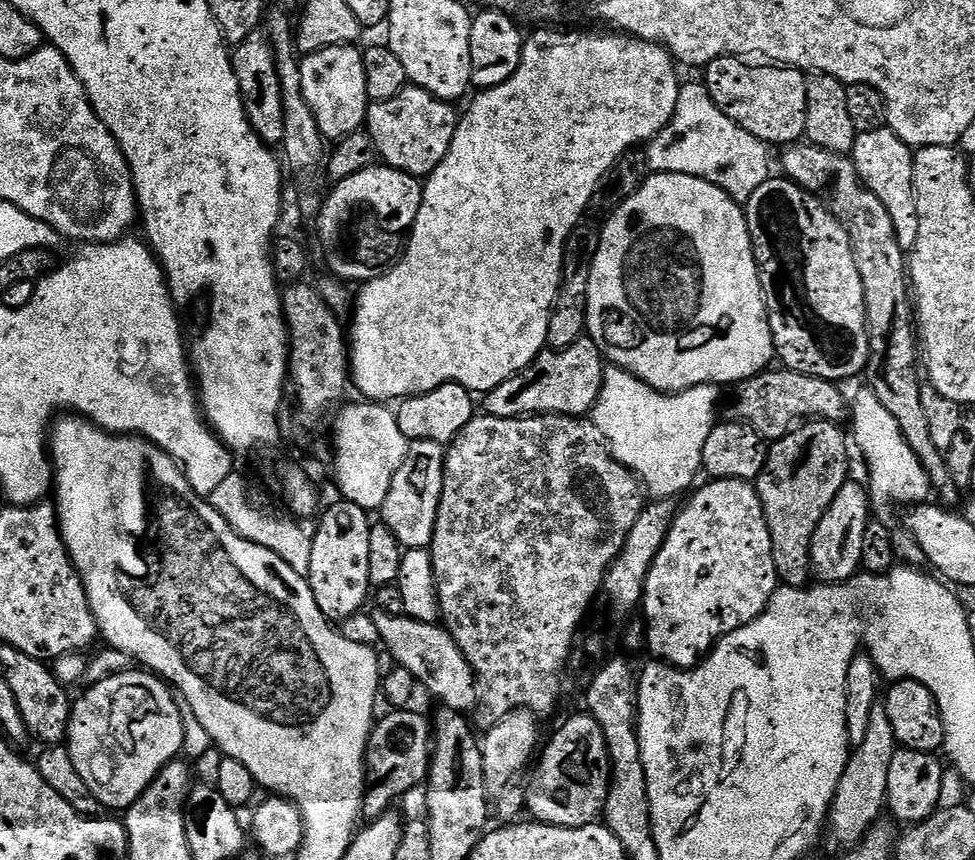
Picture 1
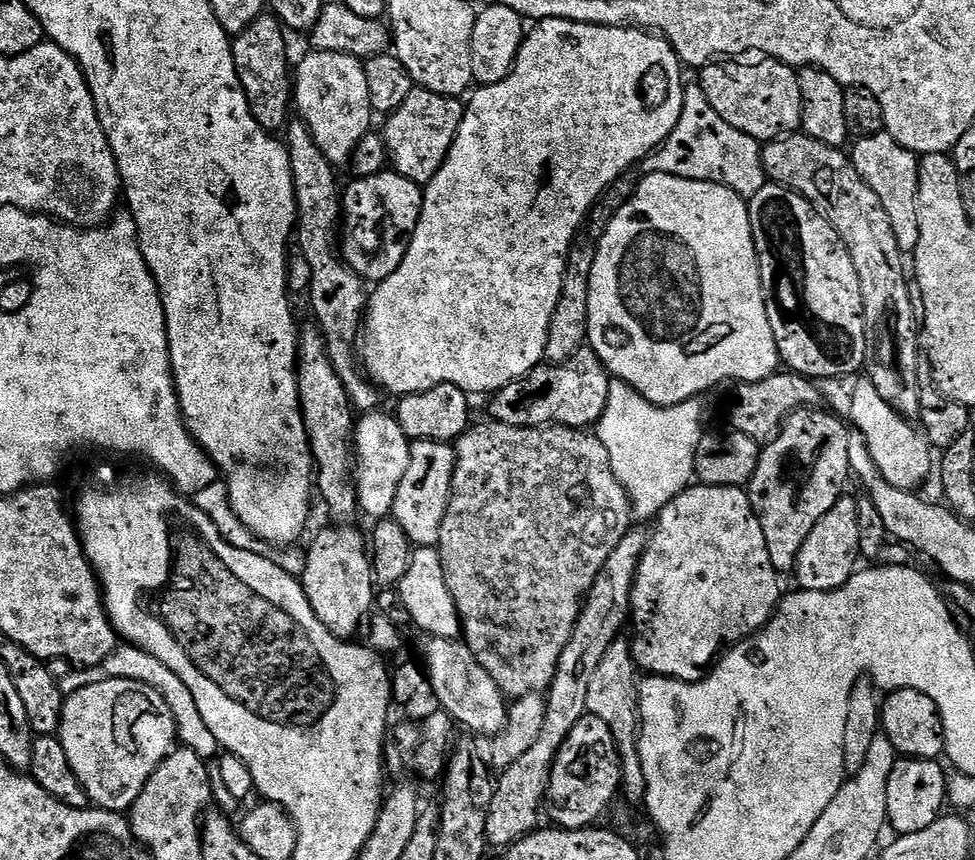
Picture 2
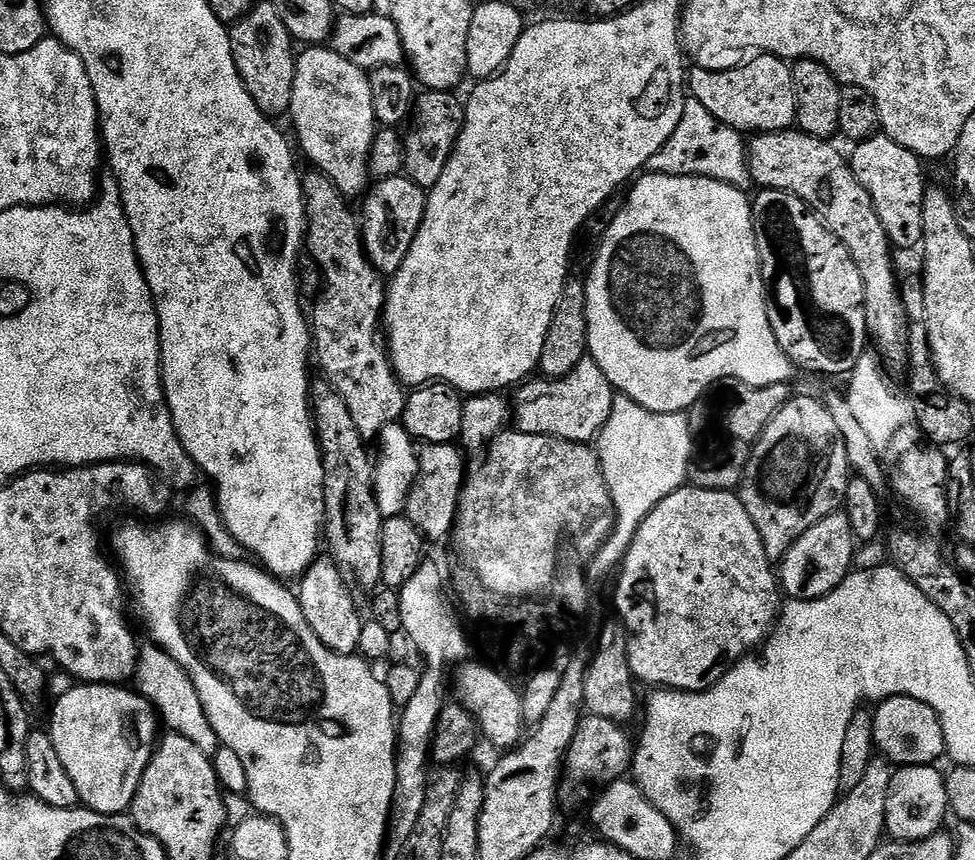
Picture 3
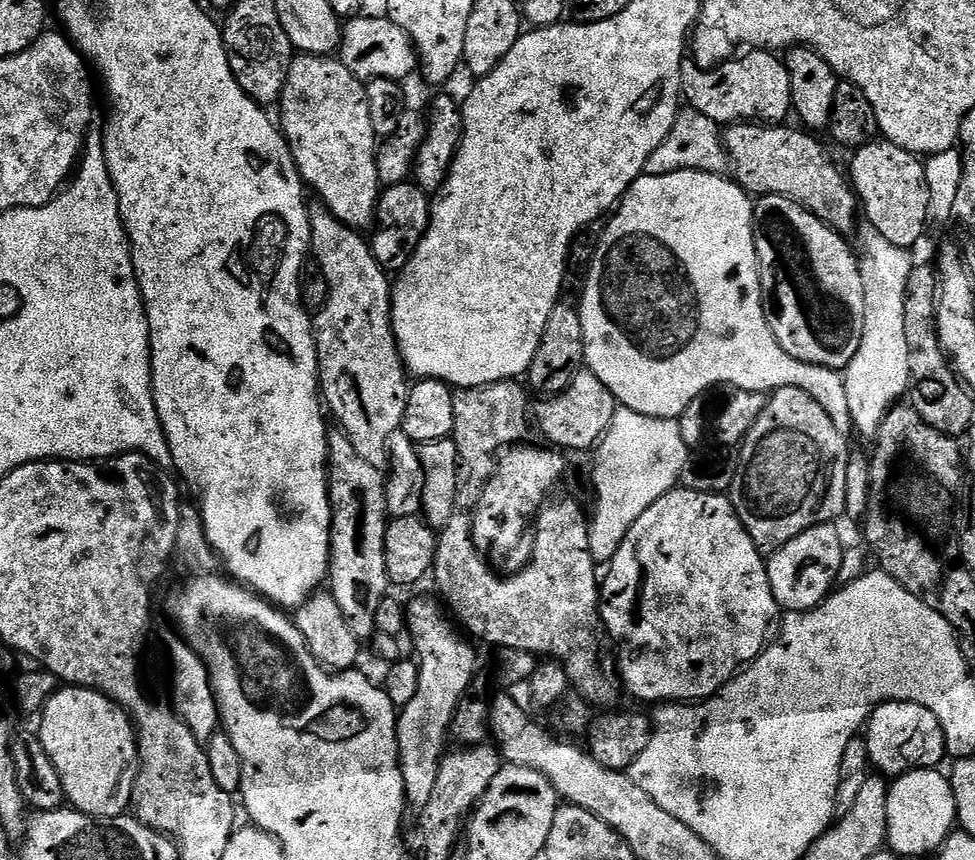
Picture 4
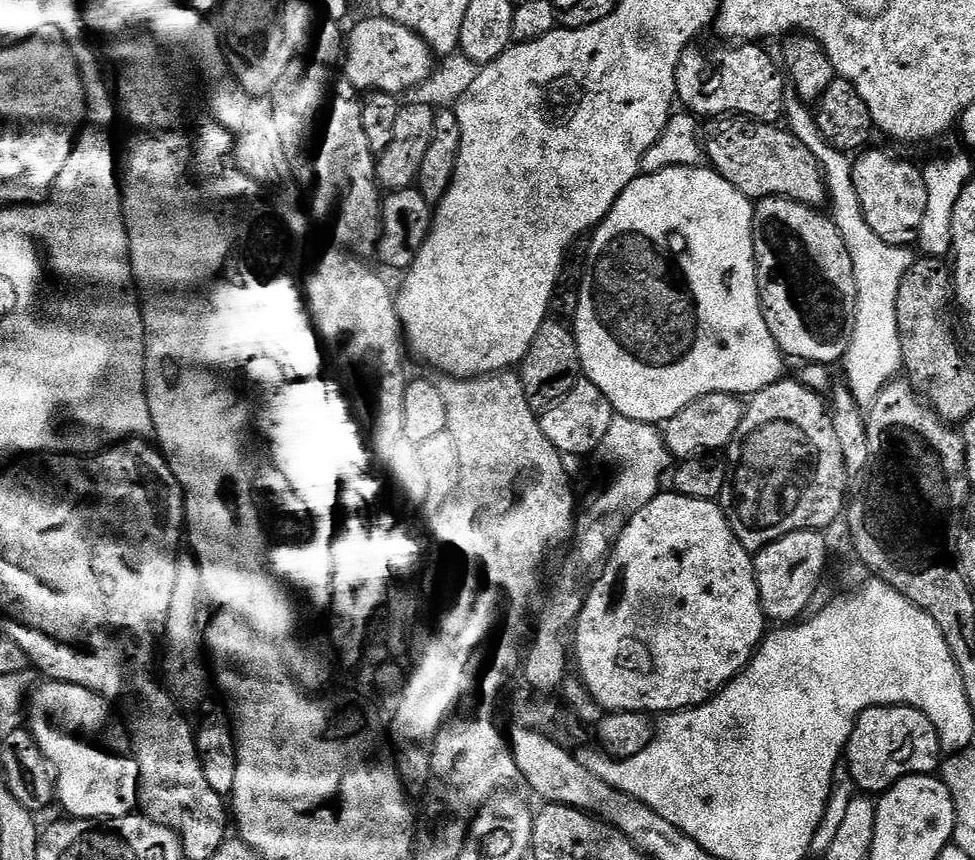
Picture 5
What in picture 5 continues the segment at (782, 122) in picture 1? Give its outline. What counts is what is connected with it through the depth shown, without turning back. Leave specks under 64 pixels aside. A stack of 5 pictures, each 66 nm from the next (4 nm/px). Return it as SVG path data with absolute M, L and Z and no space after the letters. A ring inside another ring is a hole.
M740 42L735 46L724 46L728 48L716 48L713 52L703 52L702 49L696 48L697 46L689 46L688 49L682 54L682 58L678 62L676 67L676 95L678 97L679 103L683 105L687 111L695 114L697 117L705 118L723 118L729 114L735 114L745 118L751 118L756 122L776 122L785 115L786 112L786 95L784 96L784 84L786 88L786 76L783 71L778 67L777 61L776 64L763 52L761 45L756 42Z

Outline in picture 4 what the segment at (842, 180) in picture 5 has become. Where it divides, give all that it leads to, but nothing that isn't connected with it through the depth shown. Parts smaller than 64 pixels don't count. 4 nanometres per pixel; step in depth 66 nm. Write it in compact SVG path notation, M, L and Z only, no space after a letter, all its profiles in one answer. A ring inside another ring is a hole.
M867 233L864 252L868 255L862 264L864 273L864 333L858 354L843 369L853 427L868 438L880 431L884 417L900 400L909 395L912 383L910 350L904 329L904 291L914 267L913 253L907 248L886 244L879 234Z

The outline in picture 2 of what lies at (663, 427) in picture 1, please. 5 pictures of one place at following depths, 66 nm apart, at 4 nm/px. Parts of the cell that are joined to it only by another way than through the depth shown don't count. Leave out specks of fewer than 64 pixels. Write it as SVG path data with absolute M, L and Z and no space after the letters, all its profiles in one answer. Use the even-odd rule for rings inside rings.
M617 379L611 381L610 394L606 398L606 410L602 414L602 418L598 425L598 435L602 442L602 446L604 447L604 452L608 455L612 473L616 475L618 482L626 490L628 503L631 504L633 517L635 517L637 521L648 519L648 521L651 521L653 518L659 516L661 510L664 509L675 496L682 494L693 483L694 473L696 471L696 451L700 445L700 437L705 435L706 432L706 428L704 428L704 412L700 409L700 402L699 399L693 398L686 402L682 402L681 404L672 404L669 408L662 408L659 404L651 404L643 394L633 390L626 382Z

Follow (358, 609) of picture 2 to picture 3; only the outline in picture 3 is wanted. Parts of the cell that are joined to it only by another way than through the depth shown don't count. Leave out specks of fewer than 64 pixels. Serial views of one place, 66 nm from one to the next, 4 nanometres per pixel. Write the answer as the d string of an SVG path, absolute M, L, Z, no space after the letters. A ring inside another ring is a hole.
M317 558L303 576L299 577L298 595L302 614L306 614L306 622L310 622L310 630L318 634L318 638L332 652L339 656L353 655L359 649L360 639L365 621L360 618L356 609L356 600L348 589L349 581L339 564L331 558Z

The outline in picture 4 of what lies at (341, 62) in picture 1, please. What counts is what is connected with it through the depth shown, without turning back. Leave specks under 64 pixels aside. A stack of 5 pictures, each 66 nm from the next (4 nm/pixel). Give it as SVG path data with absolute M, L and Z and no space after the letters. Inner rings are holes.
M297 55L293 59L284 92L278 101L278 124L288 142L288 148L300 172L300 178L309 189L317 192L319 203L346 226L357 230L371 229L380 202L382 185L378 178L376 150L378 137L370 126L370 106L365 85L339 59L326 56Z

